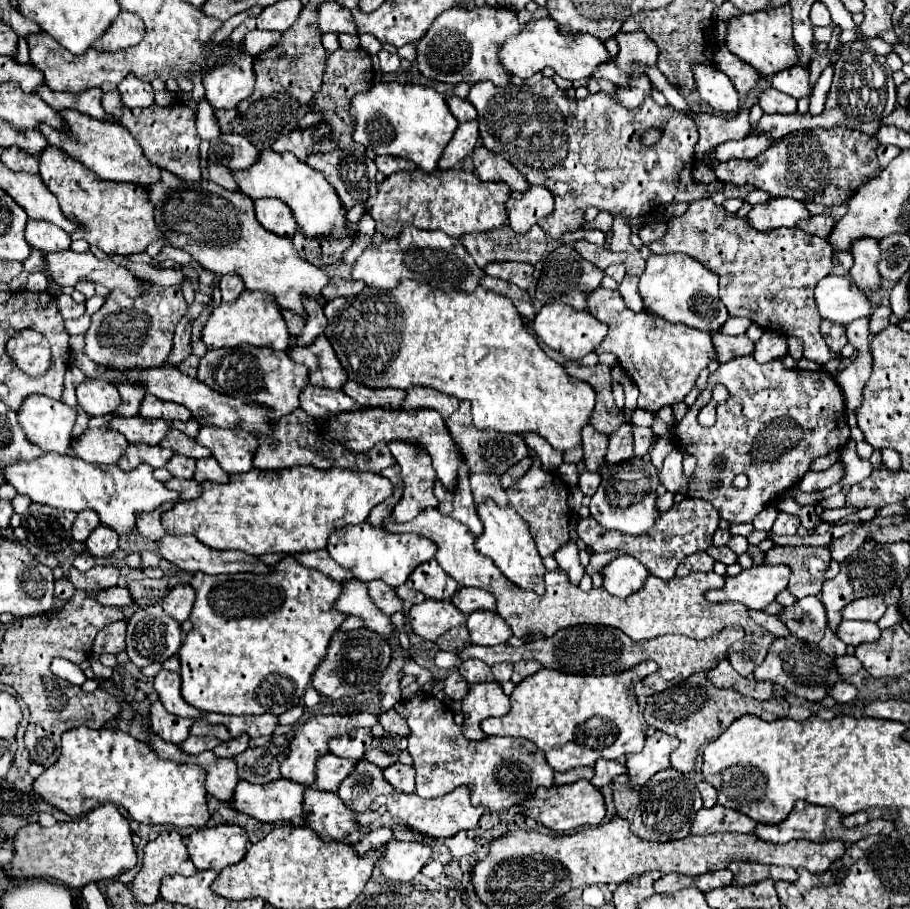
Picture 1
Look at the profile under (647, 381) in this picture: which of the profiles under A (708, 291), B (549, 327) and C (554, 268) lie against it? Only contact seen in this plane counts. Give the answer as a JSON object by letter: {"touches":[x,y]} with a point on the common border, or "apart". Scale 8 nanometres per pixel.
{"A":{"touches":[678,322]},"B":{"touches":[602,322]},"C":{"touches":[587,296]}}

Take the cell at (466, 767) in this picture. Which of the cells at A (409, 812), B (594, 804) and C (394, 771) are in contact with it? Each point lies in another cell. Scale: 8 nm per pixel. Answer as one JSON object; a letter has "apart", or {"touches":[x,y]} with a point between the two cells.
{"A":{"touches":[452,791]},"B":{"touches":[541,786]},"C":{"touches":[415,777]}}

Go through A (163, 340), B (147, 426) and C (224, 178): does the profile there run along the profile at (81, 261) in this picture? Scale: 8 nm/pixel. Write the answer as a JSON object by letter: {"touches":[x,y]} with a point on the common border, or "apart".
{"A":{"touches":[130,295]},"B":"apart","C":"apart"}

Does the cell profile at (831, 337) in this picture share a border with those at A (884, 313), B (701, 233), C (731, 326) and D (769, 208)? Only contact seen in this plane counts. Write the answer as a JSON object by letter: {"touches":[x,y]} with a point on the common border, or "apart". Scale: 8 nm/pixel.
{"A":"apart","B":{"touches":[825,340]},"C":"apart","D":"apart"}

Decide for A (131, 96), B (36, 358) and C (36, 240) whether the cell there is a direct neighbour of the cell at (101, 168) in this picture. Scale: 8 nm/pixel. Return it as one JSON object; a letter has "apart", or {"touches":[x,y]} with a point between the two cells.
{"A":"apart","B":"apart","C":"apart"}

